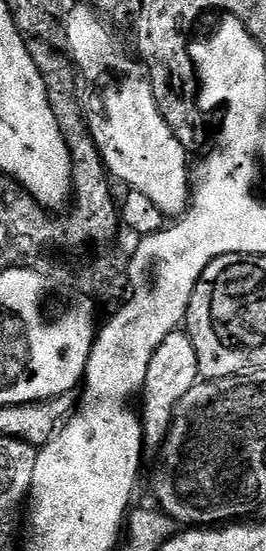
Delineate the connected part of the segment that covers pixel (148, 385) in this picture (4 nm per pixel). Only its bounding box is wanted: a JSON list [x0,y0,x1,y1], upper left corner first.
[140,331,198,450]

